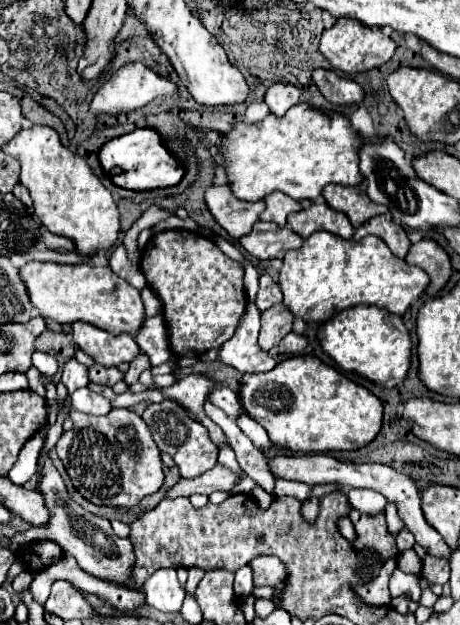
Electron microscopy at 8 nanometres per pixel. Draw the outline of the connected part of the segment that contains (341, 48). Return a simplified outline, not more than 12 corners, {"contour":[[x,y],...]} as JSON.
{"contour":[[341,17],[321,53],[343,73],[369,71],[395,53],[381,29]]}

